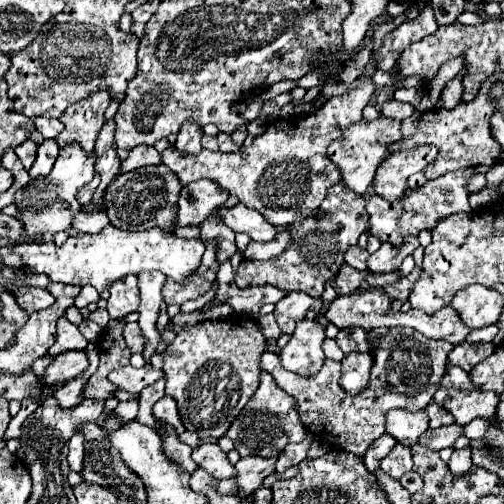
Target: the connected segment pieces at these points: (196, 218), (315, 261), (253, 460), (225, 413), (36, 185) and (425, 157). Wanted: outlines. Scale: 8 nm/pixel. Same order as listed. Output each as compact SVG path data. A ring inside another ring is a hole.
M198 179L180 191L180 211L178 211L178 227L200 225L214 209L226 203L230 197L220 185L210 183L210 179Z
M344 183L328 189L324 203L320 205L320 215L310 215L300 223L286 227L292 235L290 247L274 259L268 261L248 261L244 259L234 271L234 281L238 287L250 285L274 285L286 291L304 291L310 297L322 297L324 285L338 273L344 265L344 255L348 247L358 243L358 237L368 229L368 211L366 199L348 191Z
M278 453L268 457L268 459L256 457L256 455L240 459L236 463L236 471L238 471L236 479L220 481L218 491L224 493L224 495L238 495L238 497L242 497L242 495L246 497L246 495L254 493L262 485L262 481L276 471L274 469L276 459L278 459Z
M248 315L186 325L164 351L166 395L178 403L180 419L200 437L222 437L254 395L260 381L260 355L266 347L258 323Z
M78 143L64 145L64 147L60 147L58 159L56 159L52 171L48 173L48 177L34 179L26 187L16 191L14 203L22 211L20 221L26 229L26 233L28 233L28 237L22 239L22 241L34 241L38 235L56 233L60 229L70 227L74 213L80 209L80 203L76 201L76 193L82 185L86 185L94 177L94 173L96 173L94 171L94 161L96 161L94 151L86 153Z
M420 145L408 151L390 153L376 169L376 175L372 181L374 193L388 201L400 199L406 191L406 179L412 173L422 171L436 155L438 155L438 149L432 145L430 147Z

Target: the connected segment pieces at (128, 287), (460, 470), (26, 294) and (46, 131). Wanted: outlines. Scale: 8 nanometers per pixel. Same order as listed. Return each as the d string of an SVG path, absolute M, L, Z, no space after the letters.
M126 275L124 279L112 283L106 307L112 319L122 319L128 313L138 311L138 305L140 305L140 292L136 275Z
M464 447L464 449L458 449L452 453L450 461L448 461L448 467L454 475L464 475L470 467L472 467L472 459L470 459L470 449Z
M22 287L16 291L16 301L26 313L34 313L40 309L46 309L54 303L54 297L46 289L38 287Z
M34 117L32 119L34 125L36 125L36 131L44 137L44 139L56 139L62 131L62 123L56 121L56 119L44 119L44 117Z

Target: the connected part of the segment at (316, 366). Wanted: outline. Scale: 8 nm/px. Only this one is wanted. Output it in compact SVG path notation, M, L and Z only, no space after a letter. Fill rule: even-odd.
M300 319L300 323L296 323L290 341L280 351L282 367L304 377L316 375L316 371L320 371L324 363L324 353L322 353L324 339L326 339L326 329L318 321Z

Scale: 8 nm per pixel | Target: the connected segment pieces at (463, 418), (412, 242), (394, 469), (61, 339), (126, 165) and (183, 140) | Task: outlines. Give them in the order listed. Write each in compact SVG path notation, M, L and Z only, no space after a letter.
M448 363L448 371L444 373L434 401L450 411L458 425L466 425L476 417L494 417L500 395L474 389L468 373Z
M408 237L402 247L392 247L392 243L382 243L382 247L370 255L368 267L372 273L392 271L402 265L404 257L408 257L418 247L418 237Z
M396 445L382 461L380 467L394 479L400 479L404 473L408 473L412 469L412 455L410 455L410 447L404 445Z
M62 317L57 321L56 329L56 343L48 349L47 353L50 357L56 357L56 355L60 355L64 351L74 351L74 349L84 351L88 347L88 341L84 339L84 335L66 317Z
M140 145L140 147L134 147L130 149L128 157L122 161L122 173L126 171L132 171L132 169L138 169L138 167L144 167L144 165L160 165L160 153L150 147L150 145Z
M184 123L184 127L180 127L180 133L178 133L178 139L174 145L184 153L200 153L202 135L204 135L204 131L198 123Z

